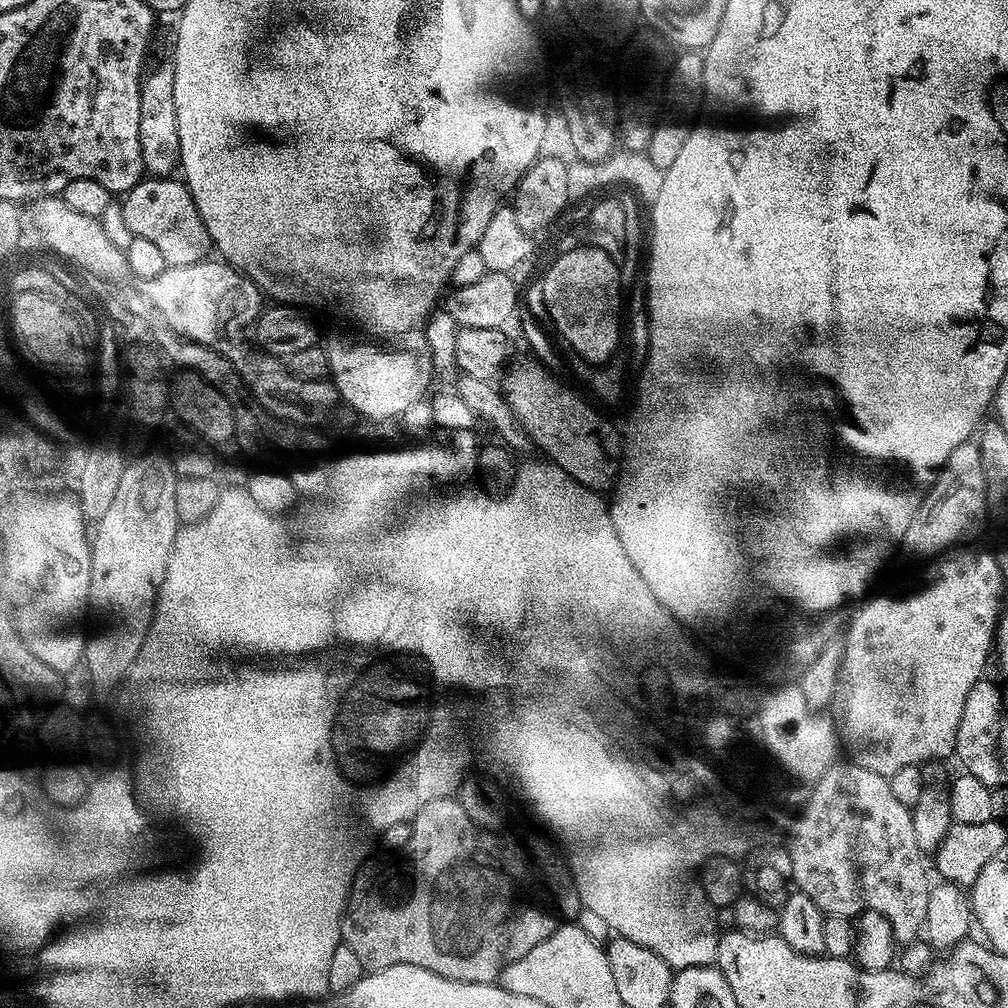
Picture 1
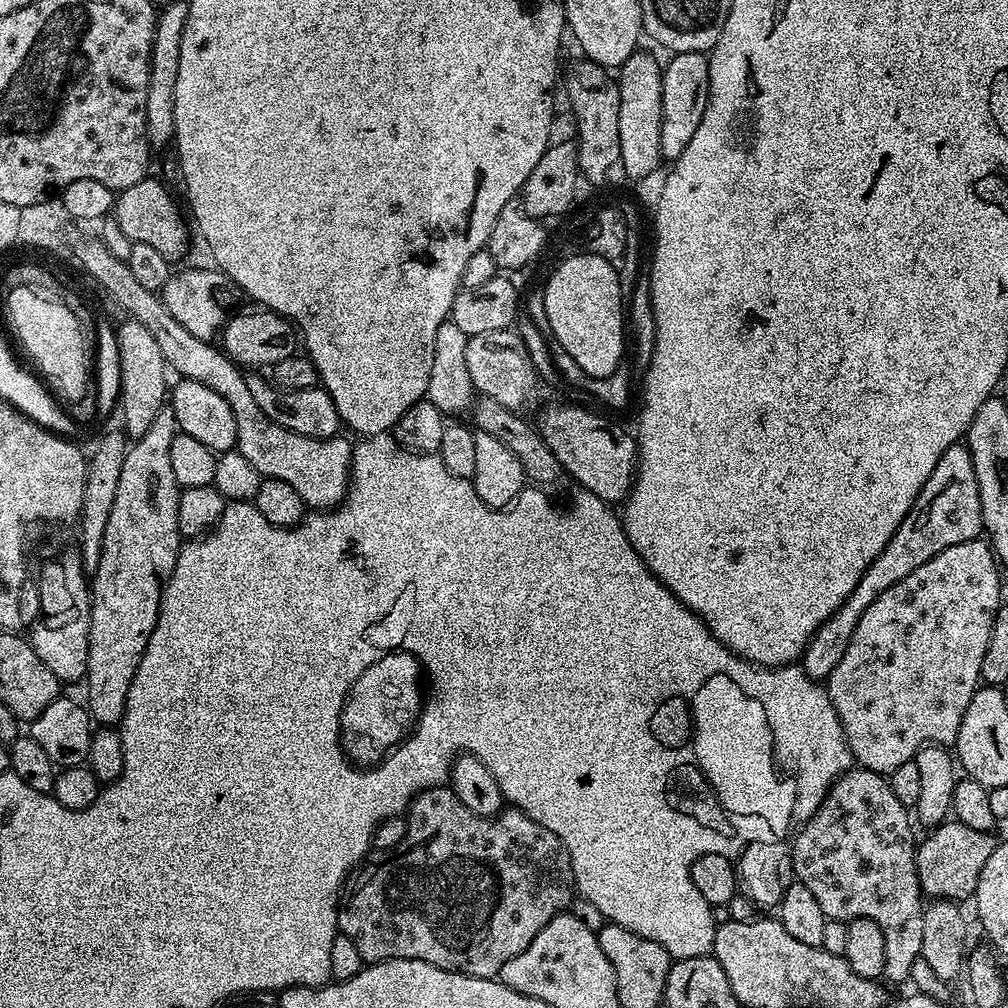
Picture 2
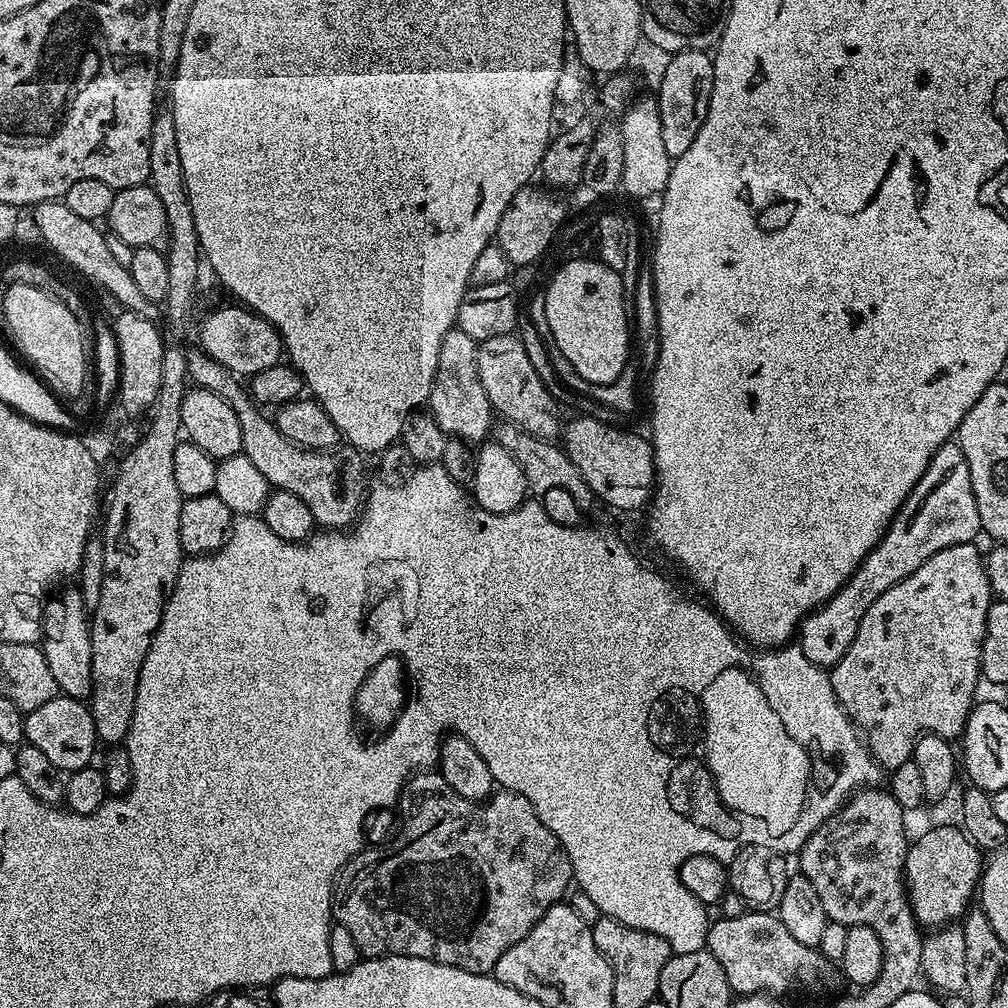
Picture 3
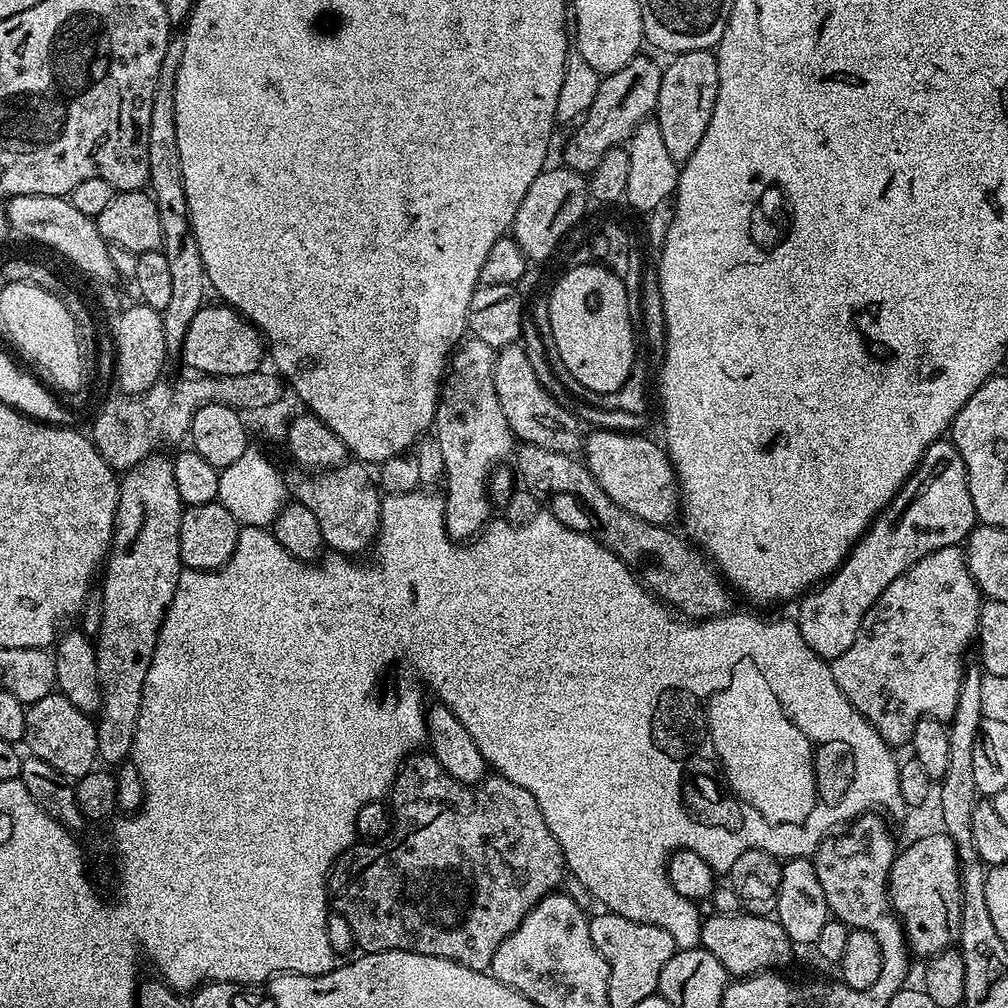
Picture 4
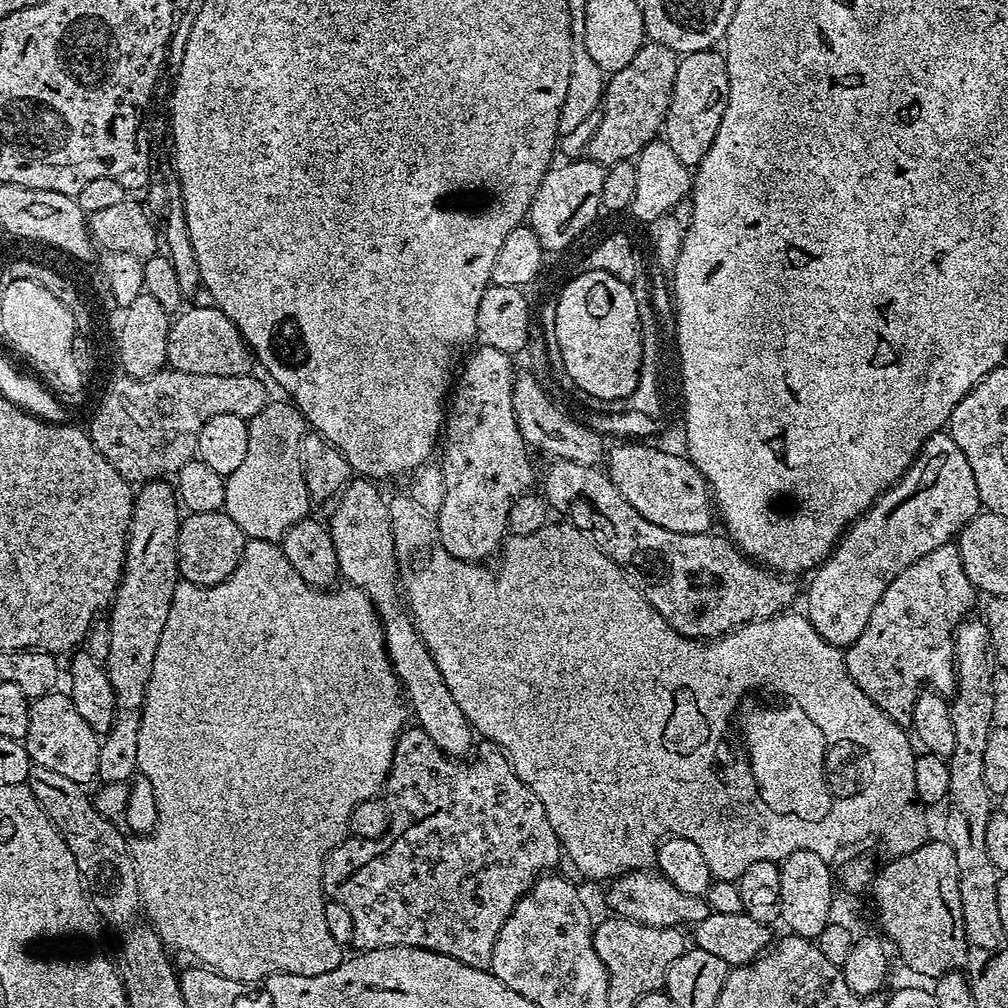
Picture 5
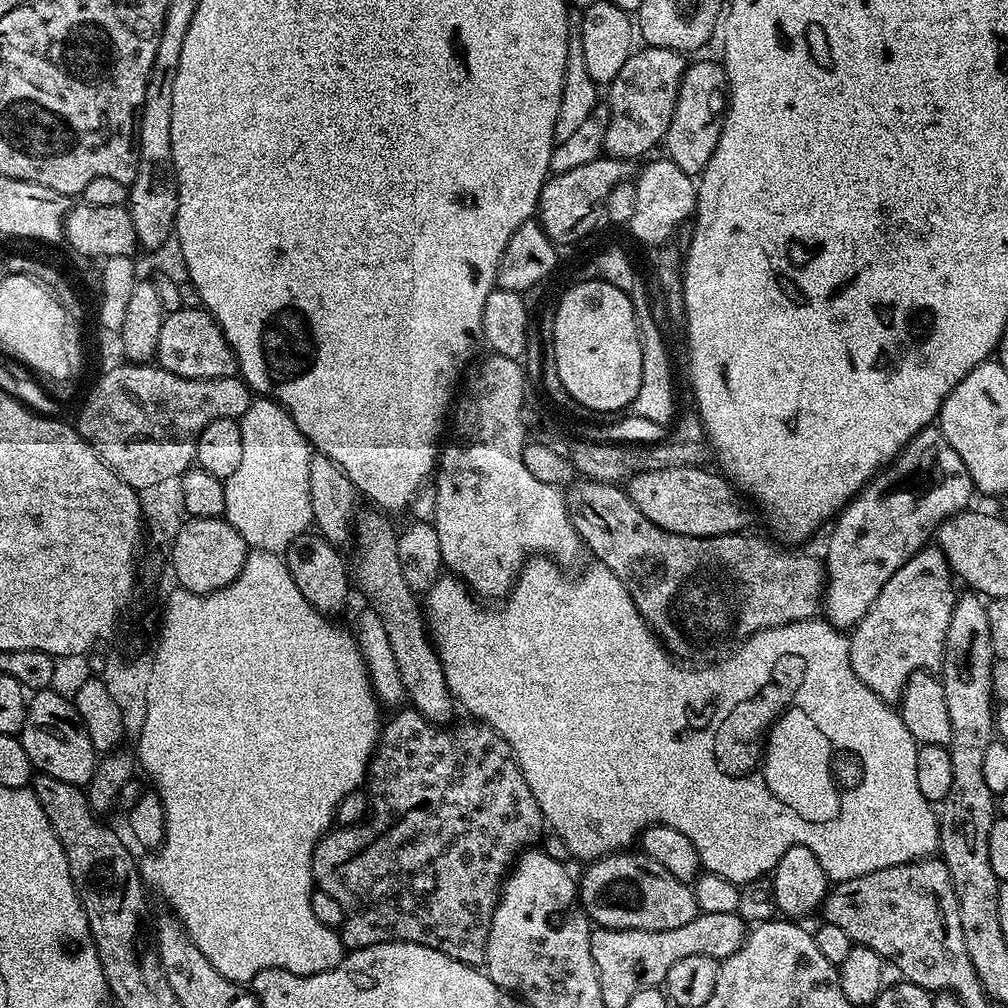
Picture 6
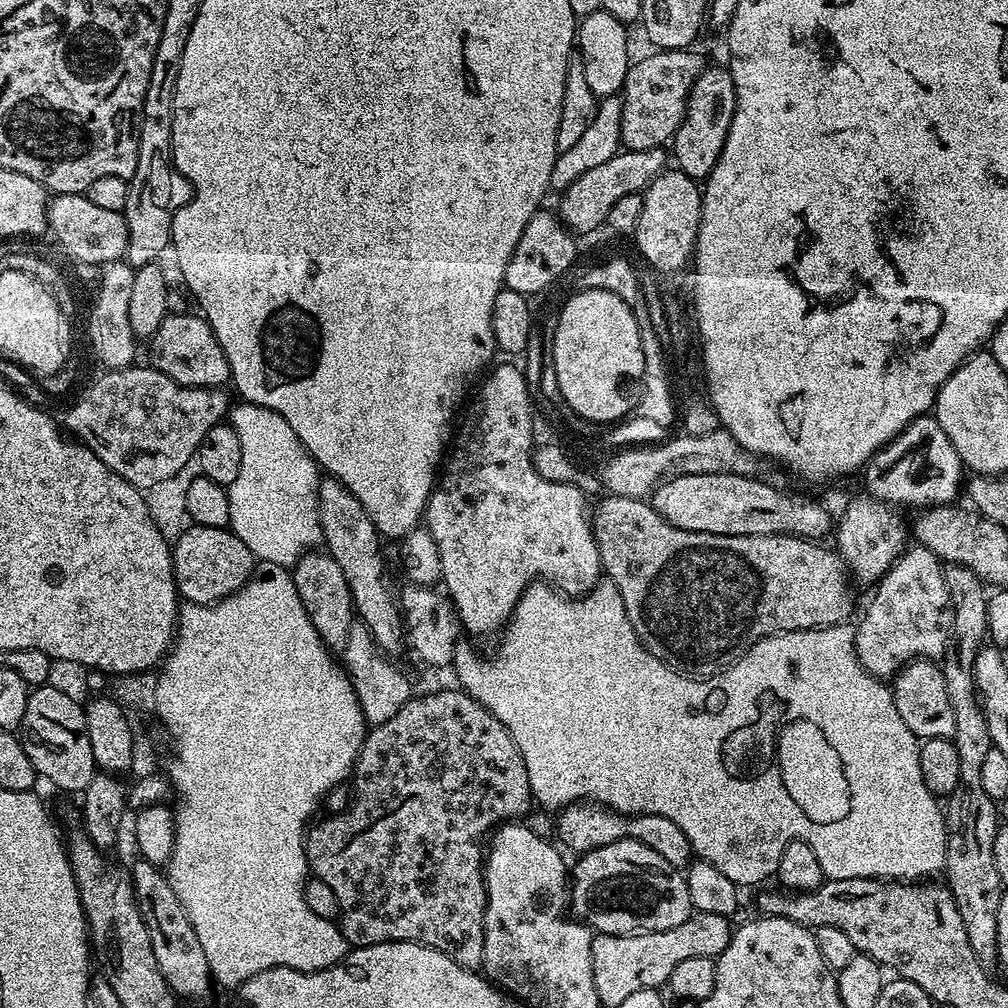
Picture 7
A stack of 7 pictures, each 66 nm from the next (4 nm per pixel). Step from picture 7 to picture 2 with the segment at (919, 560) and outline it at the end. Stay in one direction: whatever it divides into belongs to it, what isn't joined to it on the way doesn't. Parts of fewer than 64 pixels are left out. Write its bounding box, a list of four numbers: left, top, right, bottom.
[826,538,1002,774]

